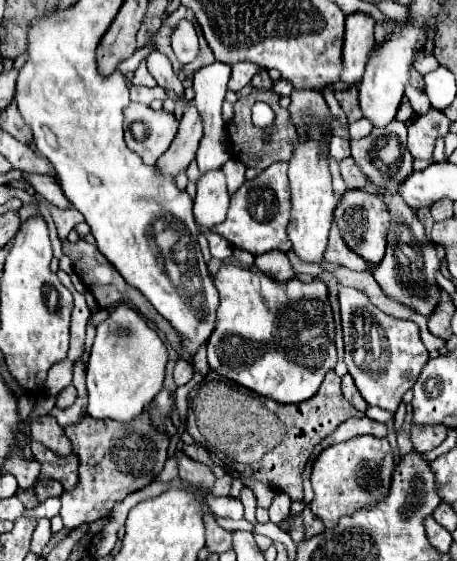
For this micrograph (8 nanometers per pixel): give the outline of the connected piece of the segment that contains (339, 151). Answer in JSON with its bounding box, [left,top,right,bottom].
[330,135,350,163]

